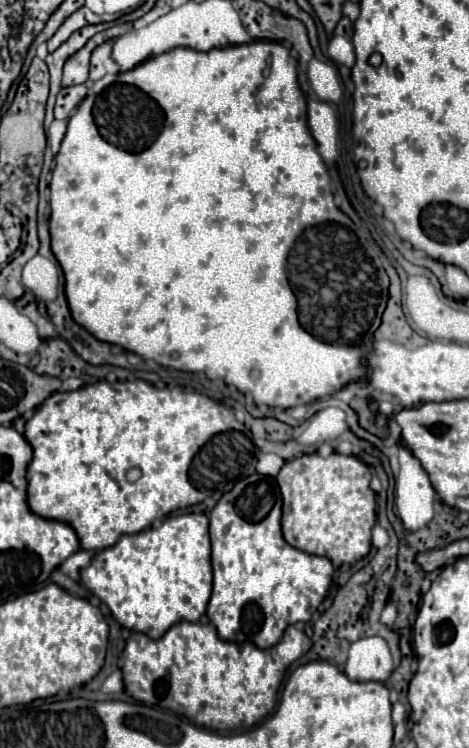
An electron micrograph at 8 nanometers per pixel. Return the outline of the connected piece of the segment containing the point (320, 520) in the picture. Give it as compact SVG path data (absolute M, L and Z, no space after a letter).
M330 453L328 457L314 455L302 455L292 461L286 461L280 469L276 481L282 493L282 533L284 539L306 553L328 557L334 567L340 567L342 563L354 563L368 555L370 551L370 537L372 527L376 525L376 497L370 489L370 467L354 455L342 455L342 453Z

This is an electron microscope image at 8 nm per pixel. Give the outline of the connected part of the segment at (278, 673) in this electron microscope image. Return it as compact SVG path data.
M180 621L170 627L164 637L150 639L144 633L132 633L124 657L122 657L122 673L124 673L124 687L128 695L138 699L144 705L158 705L162 709L169 709L188 717L190 721L204 725L214 731L232 731L232 729L250 729L258 725L268 713L274 711L276 697L280 683L284 681L286 669L308 649L312 647L310 639L304 631L298 631L290 625L284 631L284 637L278 645L270 649L256 649L252 643L230 643L222 641L216 633L212 623L198 625L190 621Z

